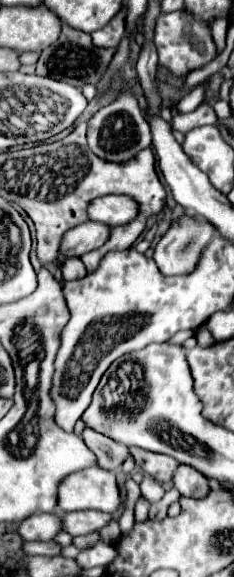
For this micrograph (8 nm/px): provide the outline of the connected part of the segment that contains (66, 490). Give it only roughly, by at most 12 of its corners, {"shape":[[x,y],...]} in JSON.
{"shape":[[76,471],[58,489],[58,511],[116,513],[116,475]]}

